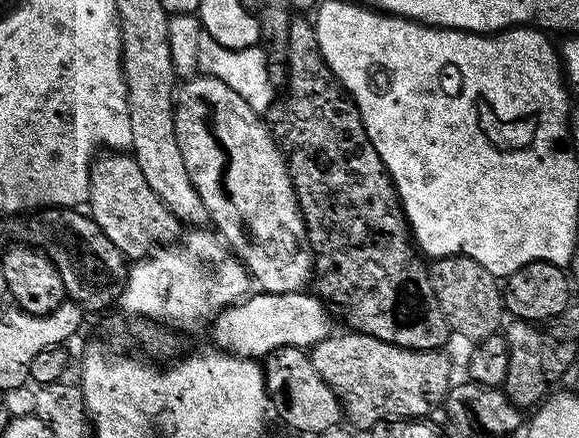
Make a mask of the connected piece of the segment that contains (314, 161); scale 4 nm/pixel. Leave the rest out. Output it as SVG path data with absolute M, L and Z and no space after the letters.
M295 18L291 21L287 71L281 151L307 227L305 239L313 257L314 291L328 305L339 307L340 314L347 319L348 329L395 344L398 348L412 348L414 352L442 349L443 343L452 338L453 331L434 296L428 265L409 235L403 205L399 202L385 162L381 162L381 154L377 154L361 122L355 101L325 62L321 46L317 46L315 25L310 19Z

